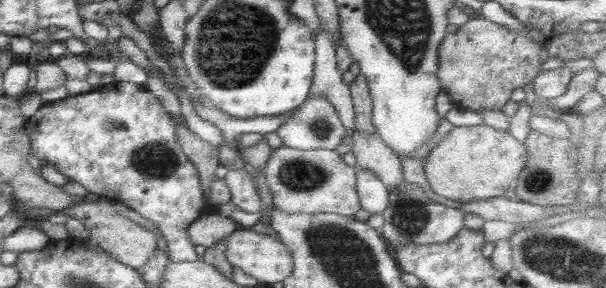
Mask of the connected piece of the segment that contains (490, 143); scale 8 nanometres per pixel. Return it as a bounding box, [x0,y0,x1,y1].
[423,126,526,202]

